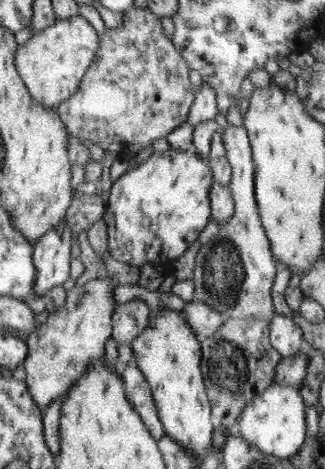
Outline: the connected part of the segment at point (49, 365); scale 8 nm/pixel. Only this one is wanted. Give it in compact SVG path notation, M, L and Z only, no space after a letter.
M106 274L82 285L76 284L66 294L64 305L49 314L46 323L42 322L25 341L28 349L23 363L27 375L25 383L42 411L86 373L92 360L105 356L105 345L113 332L111 319L117 306L115 285Z

